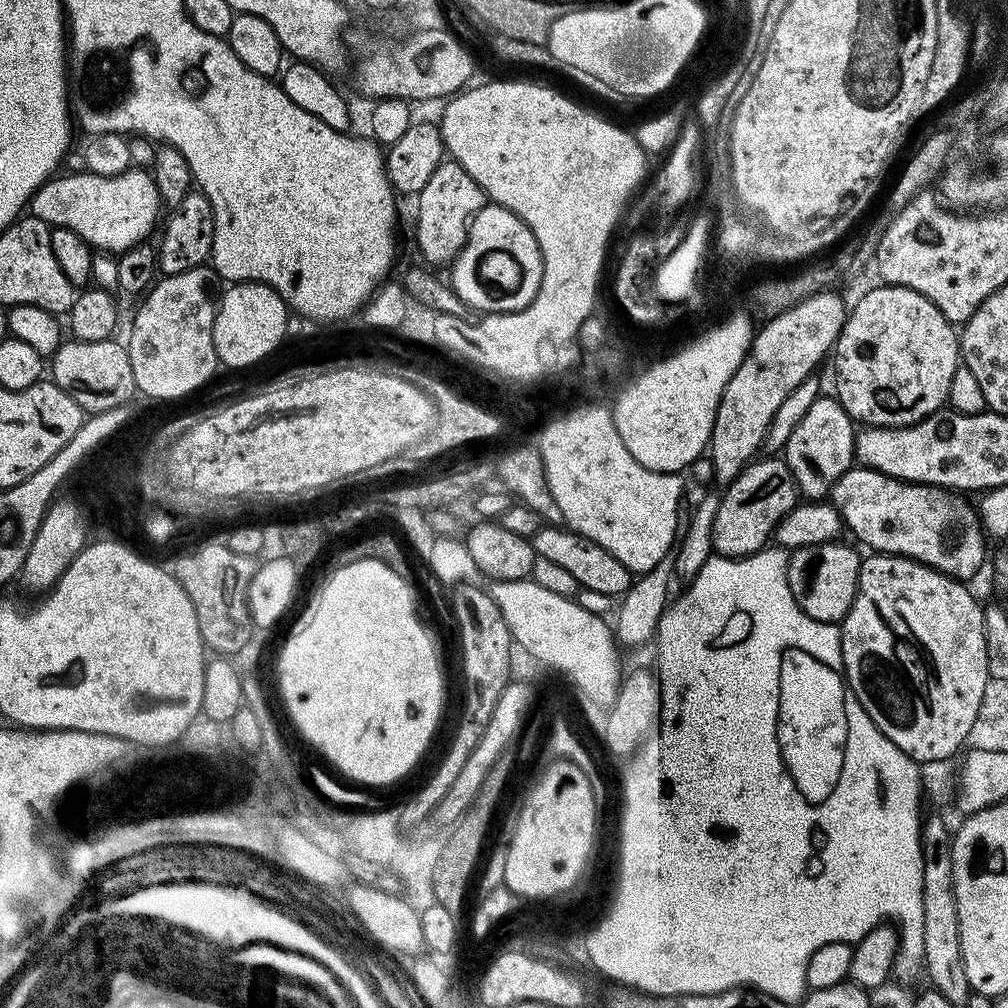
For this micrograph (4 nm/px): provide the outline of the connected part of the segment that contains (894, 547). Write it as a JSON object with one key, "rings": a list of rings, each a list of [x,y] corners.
{"rings":[[[863,466],[855,467],[851,472],[842,474],[842,478],[838,478],[838,482],[832,487],[830,493],[830,503],[840,511],[845,529],[849,533],[852,531],[868,547],[868,550],[876,554],[904,556],[908,560],[916,560],[928,568],[933,568],[935,572],[941,572],[950,579],[961,582],[968,582],[971,576],[978,575],[980,567],[983,564],[985,567],[986,564],[984,525],[980,522],[977,505],[973,501],[971,504],[968,500],[971,499],[952,490],[895,480],[893,476],[887,476]]]}

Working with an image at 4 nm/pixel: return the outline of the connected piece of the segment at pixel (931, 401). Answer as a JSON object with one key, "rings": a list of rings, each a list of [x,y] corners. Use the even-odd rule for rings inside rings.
{"rings":[[[897,284],[879,286],[851,306],[845,318],[845,324],[842,326],[841,334],[836,340],[834,347],[835,356],[836,389],[834,389],[834,395],[846,410],[846,414],[850,414],[850,418],[857,425],[870,428],[905,428],[911,424],[916,424],[919,420],[925,420],[930,414],[941,411],[948,402],[950,378],[954,378],[954,370],[961,367],[962,364],[957,329],[942,314],[942,310],[938,310],[938,306],[934,306],[934,302],[930,302],[930,298],[918,294],[918,290],[910,290]]]}

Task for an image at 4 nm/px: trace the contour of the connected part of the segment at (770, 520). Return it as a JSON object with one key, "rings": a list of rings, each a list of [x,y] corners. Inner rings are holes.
{"rings":[[[783,458],[760,459],[747,463],[732,484],[723,489],[713,524],[712,551],[715,555],[740,560],[769,547],[778,522],[782,522],[798,503],[798,489],[788,463]]]}

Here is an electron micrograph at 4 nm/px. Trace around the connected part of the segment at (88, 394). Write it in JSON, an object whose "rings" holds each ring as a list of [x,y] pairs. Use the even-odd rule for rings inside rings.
{"rings":[[[69,339],[50,358],[50,380],[57,384],[85,413],[109,412],[127,405],[136,392],[134,370],[130,370],[130,354],[119,339],[82,342]]]}

